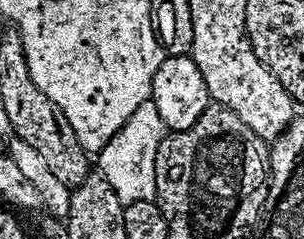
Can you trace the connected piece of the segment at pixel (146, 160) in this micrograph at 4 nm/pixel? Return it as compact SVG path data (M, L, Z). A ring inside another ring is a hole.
M152 99L143 102L122 128L113 135L111 142L103 146L99 153L101 159L100 175L111 182L115 194L122 204L140 200L156 200L155 190L155 154L159 150L159 142L167 135L163 118L159 118L159 110L155 110Z

